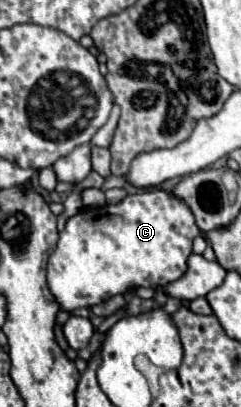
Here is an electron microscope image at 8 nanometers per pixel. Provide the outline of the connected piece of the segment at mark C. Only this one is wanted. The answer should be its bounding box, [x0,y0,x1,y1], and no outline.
[47,189,201,311]

